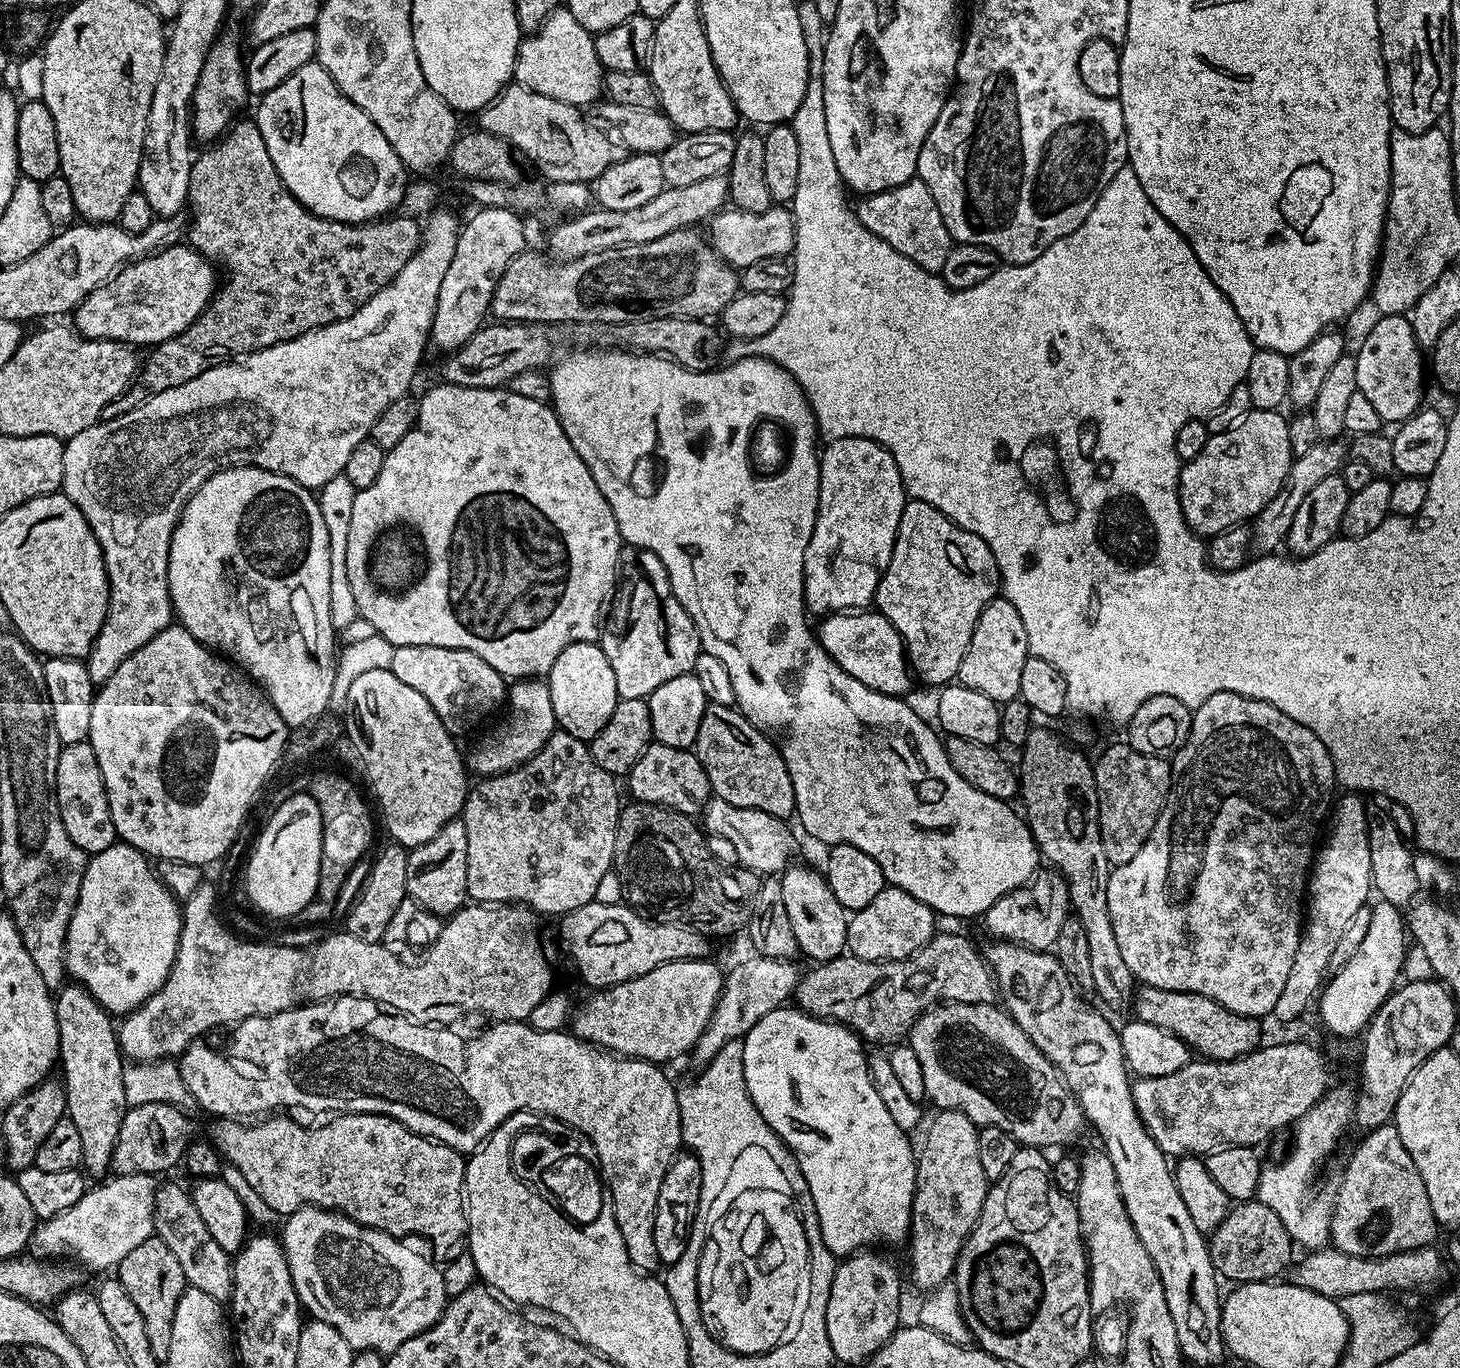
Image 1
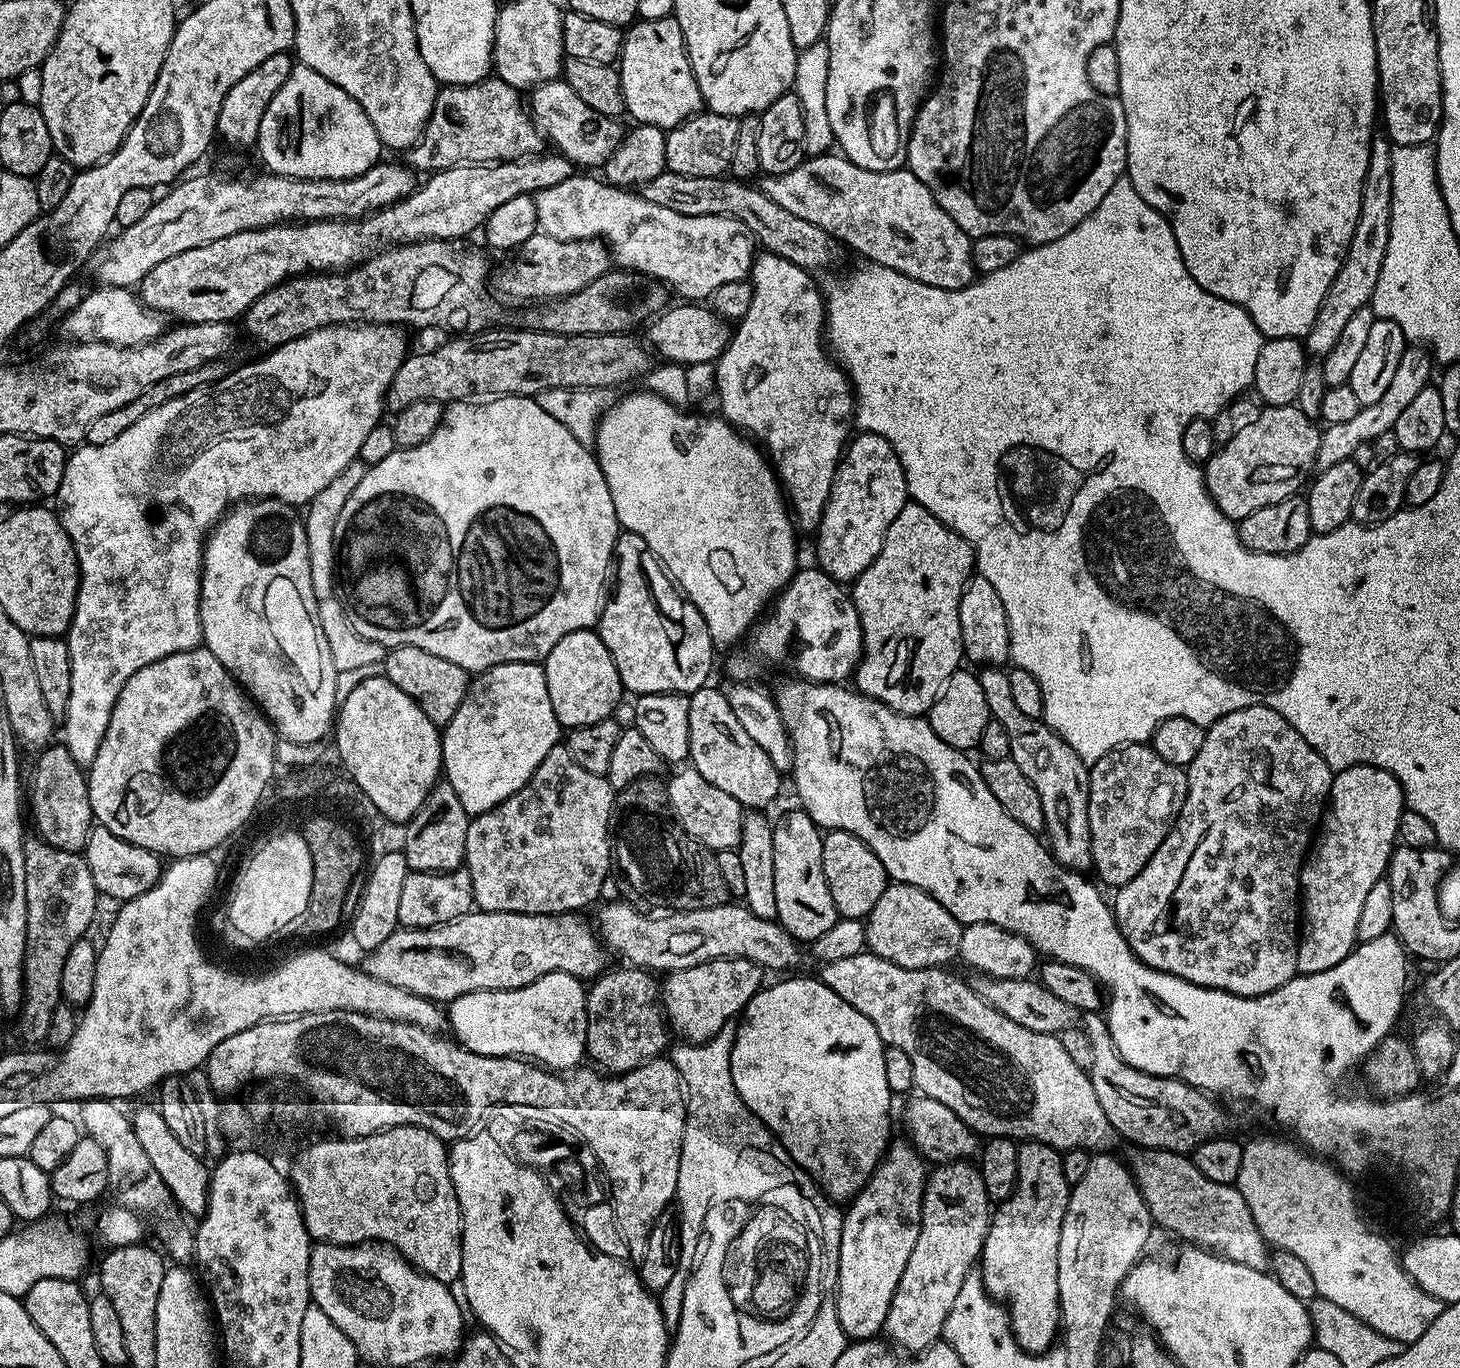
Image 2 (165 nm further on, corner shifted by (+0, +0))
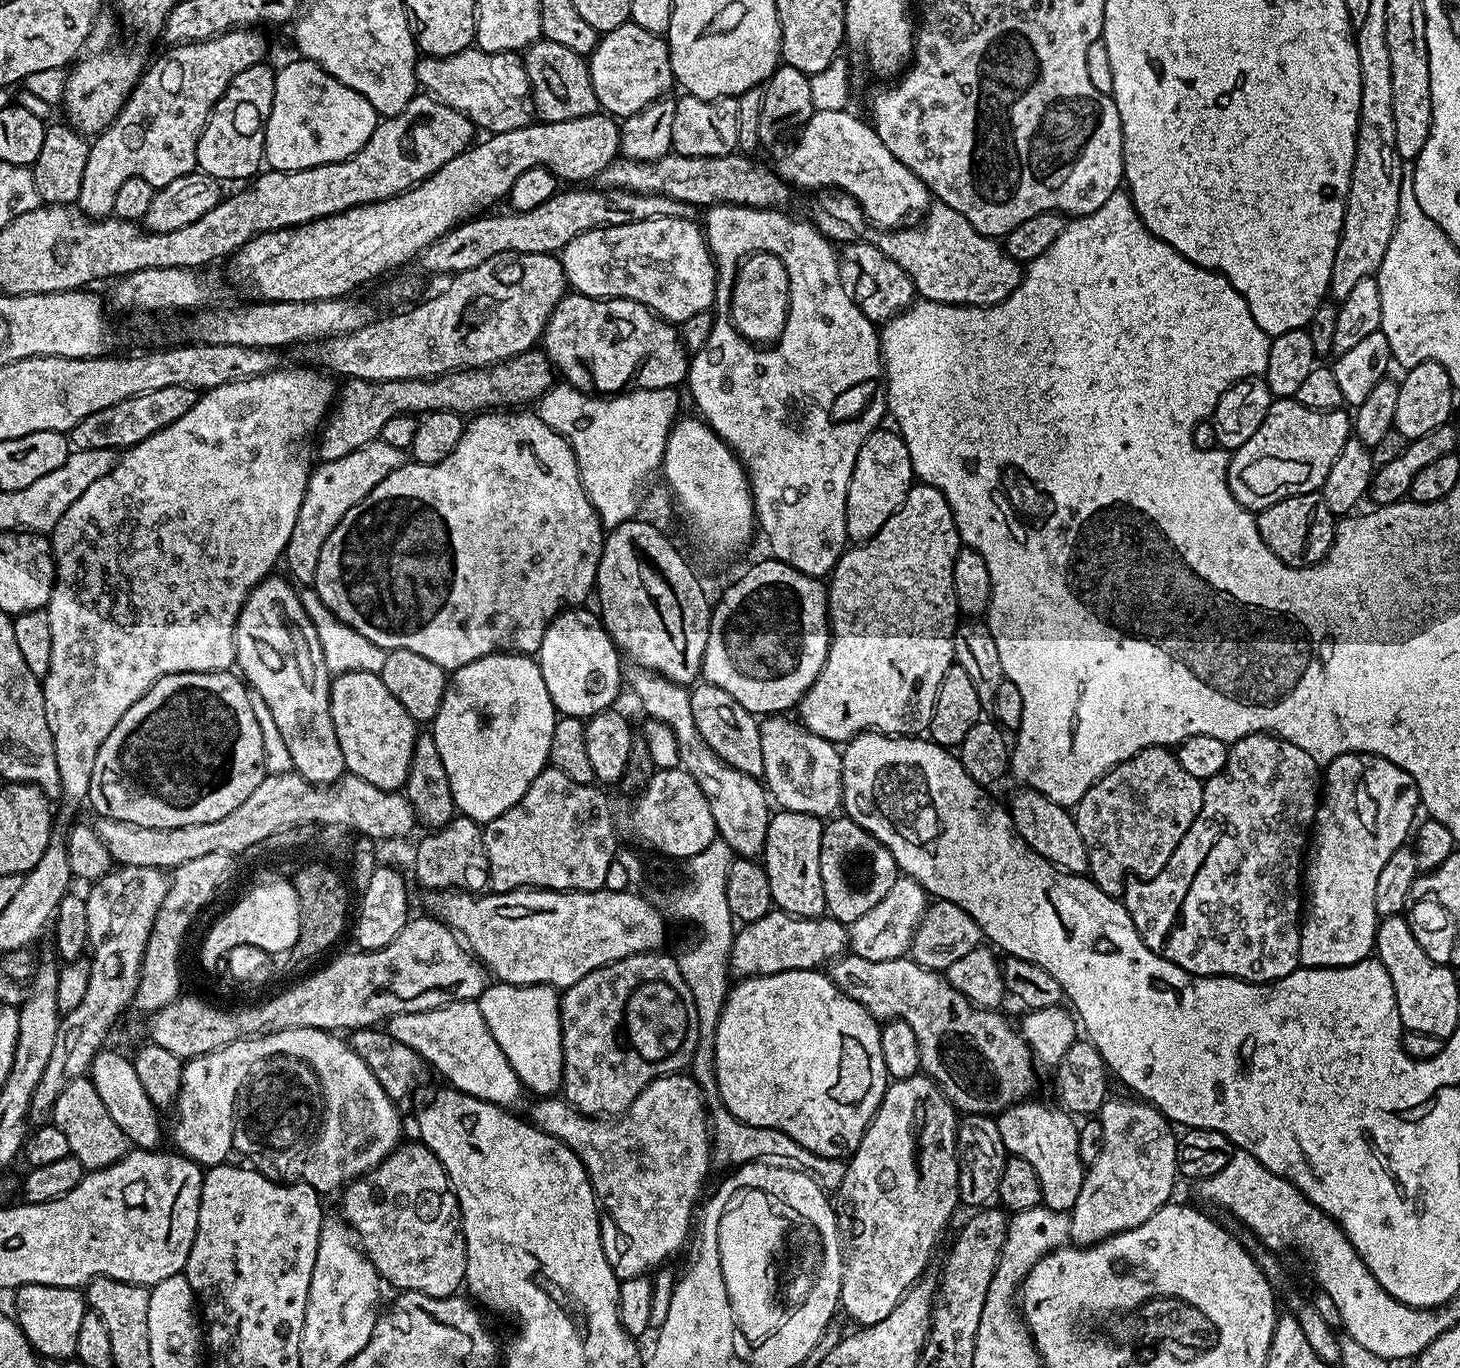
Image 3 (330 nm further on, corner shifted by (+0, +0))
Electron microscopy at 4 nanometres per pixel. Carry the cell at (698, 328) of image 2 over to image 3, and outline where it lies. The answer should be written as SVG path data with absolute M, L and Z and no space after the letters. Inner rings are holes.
M565 294L550 314L544 328L542 350L555 371L564 375L561 376L563 383L579 392L588 392L589 376L596 387L593 389L600 394L619 394L637 388L676 388L685 383L690 363L690 353L680 340L677 325L633 300L599 300L579 294Z

